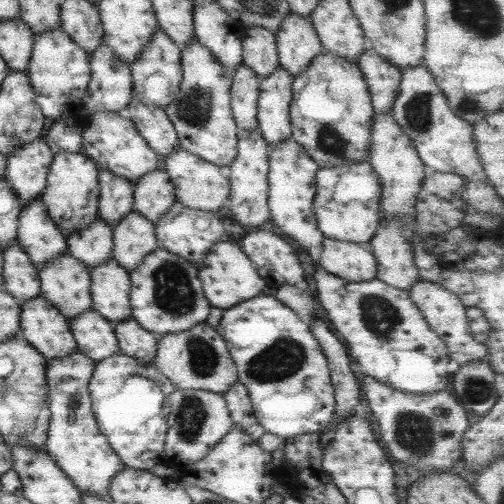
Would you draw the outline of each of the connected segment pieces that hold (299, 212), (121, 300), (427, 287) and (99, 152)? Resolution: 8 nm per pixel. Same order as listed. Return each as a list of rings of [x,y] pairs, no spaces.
[[[292,138],[277,144],[270,143],[267,203],[271,212],[270,219],[282,230],[282,234],[293,238],[297,246],[308,249],[311,246],[322,246],[324,237],[318,230],[316,213],[313,209],[313,198],[316,194],[315,174],[319,166],[299,144],[300,142]]]
[[[109,258],[104,264],[89,271],[91,276],[92,309],[112,324],[131,316],[129,272],[116,260]]]
[[[417,280],[408,292],[412,302],[418,307],[430,329],[434,330],[434,333],[446,343],[449,358],[455,360],[459,367],[473,362],[473,360],[483,360],[487,357],[488,349],[486,346],[472,338],[472,333],[468,329],[468,318],[465,314],[466,307],[459,296],[453,292],[448,292],[443,286],[427,280]]]
[[[94,113],[88,117],[88,126],[83,127],[82,152],[90,157],[100,169],[109,170],[132,183],[158,168],[158,155],[141,137],[134,123],[120,113]]]

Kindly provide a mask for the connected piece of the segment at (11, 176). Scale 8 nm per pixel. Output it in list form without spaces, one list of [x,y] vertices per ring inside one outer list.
[[[45,135],[23,144],[17,152],[7,155],[4,177],[24,205],[41,196],[46,188],[53,155]]]

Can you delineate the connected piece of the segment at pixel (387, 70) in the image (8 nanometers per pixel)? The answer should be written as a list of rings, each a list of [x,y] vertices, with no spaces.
[[[369,46],[356,63],[368,84],[374,114],[388,115],[392,111],[399,91],[401,71]]]

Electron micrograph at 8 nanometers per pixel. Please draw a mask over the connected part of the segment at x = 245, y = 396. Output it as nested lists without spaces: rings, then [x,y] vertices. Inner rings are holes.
[[[237,383],[223,392],[228,410],[230,411],[233,426],[239,426],[246,434],[252,436],[252,441],[258,443],[258,438],[263,436],[265,428],[255,417],[249,392],[244,385]]]

